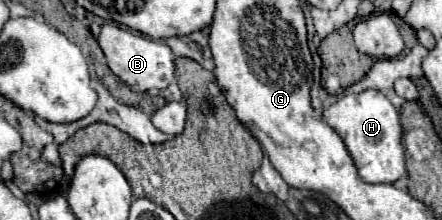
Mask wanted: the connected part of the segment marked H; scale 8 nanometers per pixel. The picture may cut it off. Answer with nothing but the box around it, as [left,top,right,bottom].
[321,91,407,183]

